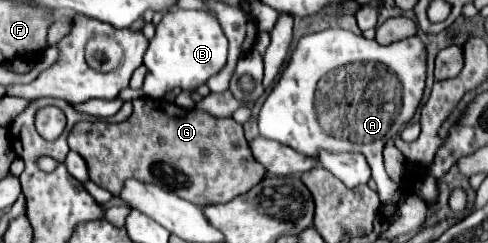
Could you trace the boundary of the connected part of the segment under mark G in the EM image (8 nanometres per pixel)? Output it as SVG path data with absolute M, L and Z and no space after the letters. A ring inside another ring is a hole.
M160 98L132 100L132 106L134 106L134 112L126 122L120 122L120 124L102 122L100 134L98 134L98 120L76 122L68 134L68 146L70 150L78 152L86 160L90 180L106 188L110 194L120 194L124 188L124 182L130 178L136 178L140 182L156 184L168 192L174 192L184 200L198 204L200 208L206 208L210 204L224 204L240 194L246 194L264 178L264 168L254 160L252 150L244 138L242 124L238 124L234 118L220 120L196 108L190 108L190 110L178 108L176 104ZM200 164L202 164L202 196L200 196Z

